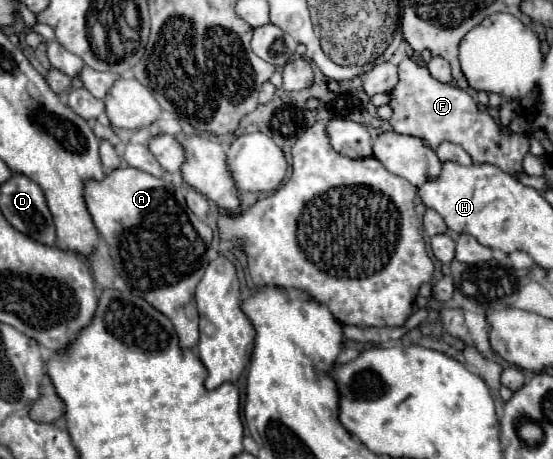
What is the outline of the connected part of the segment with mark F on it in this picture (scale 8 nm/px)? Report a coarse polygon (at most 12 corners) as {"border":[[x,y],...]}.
{"border":[[415,60],[393,88],[397,134],[521,172],[527,134],[503,136],[465,90]]}

